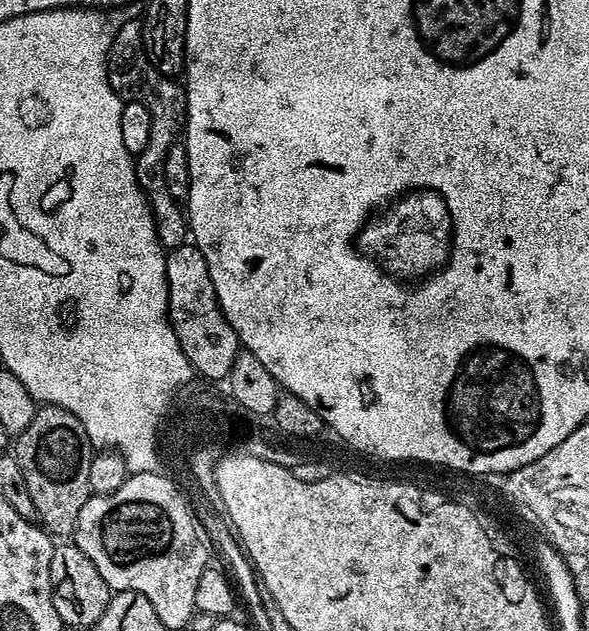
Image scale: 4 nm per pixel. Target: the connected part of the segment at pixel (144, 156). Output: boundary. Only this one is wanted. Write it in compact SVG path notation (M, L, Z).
M125 20L122 28L118 28L112 37L108 53L108 83L119 96L120 101L146 104L152 117L152 135L148 149L135 155L136 175L144 195L148 197L148 206L152 210L154 228L158 232L158 240L165 251L185 245L190 238L190 227L181 203L166 188L164 179L164 157L168 147L177 141L176 133L181 133L186 122L186 90L171 77L160 74L152 66L144 47L144 28L139 21Z

